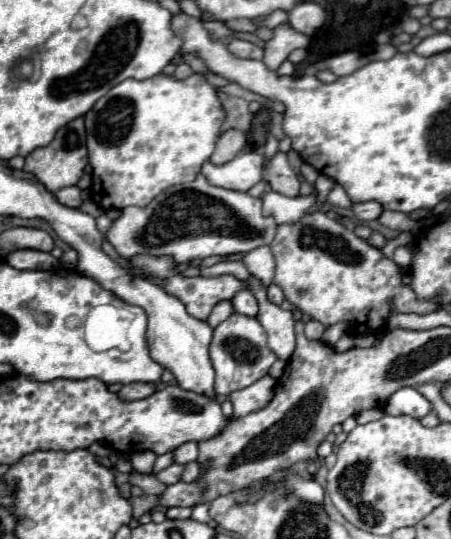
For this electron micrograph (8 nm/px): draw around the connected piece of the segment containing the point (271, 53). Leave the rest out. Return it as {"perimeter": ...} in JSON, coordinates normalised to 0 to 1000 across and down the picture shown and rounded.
{"perimeter":[[[619,46],[614,54],[605,54],[605,72],[588,80],[583,117],[592,121],[592,128],[614,132],[619,121],[641,106],[641,98],[663,87],[685,87],[685,69],[641,46]]]}

